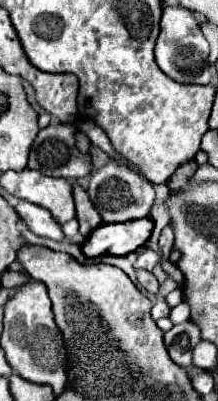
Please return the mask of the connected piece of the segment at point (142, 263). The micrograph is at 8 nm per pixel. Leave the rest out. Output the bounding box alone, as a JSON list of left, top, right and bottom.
[134,247,160,271]

